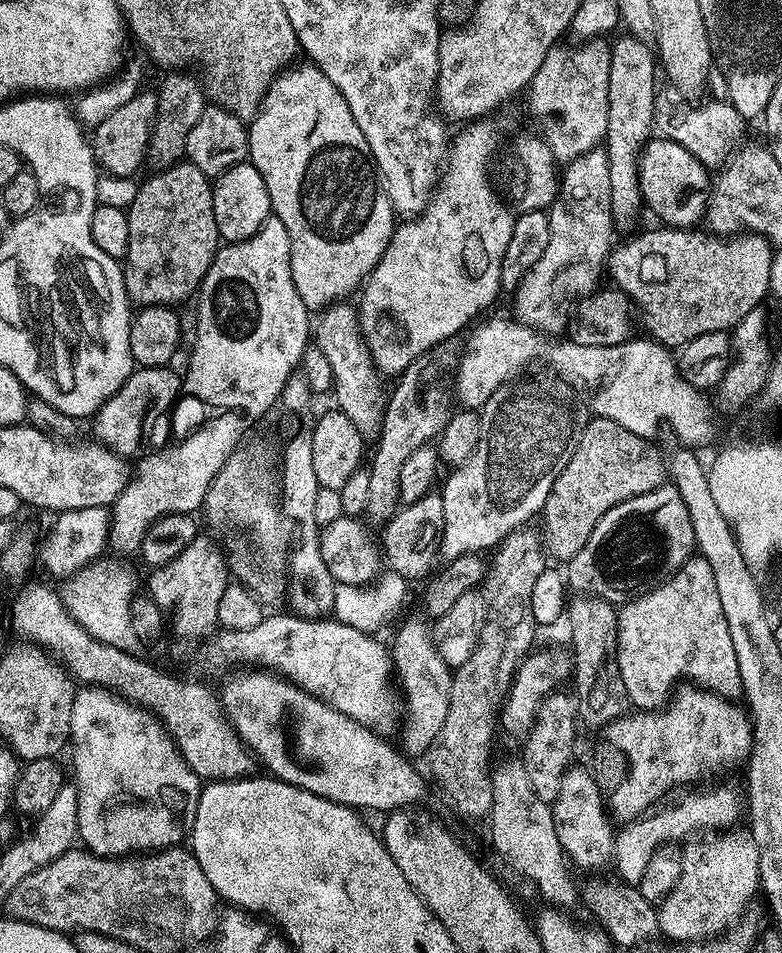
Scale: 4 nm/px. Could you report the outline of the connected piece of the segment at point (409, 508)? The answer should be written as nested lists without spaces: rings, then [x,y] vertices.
[[[429,490],[413,504],[405,503],[392,513],[383,528],[382,551],[387,567],[409,582],[422,579],[431,570],[432,559],[434,561],[437,559],[440,551],[440,535],[444,533],[444,511],[440,492]]]

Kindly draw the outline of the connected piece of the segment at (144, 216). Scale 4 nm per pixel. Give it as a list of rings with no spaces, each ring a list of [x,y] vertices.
[[[173,162],[159,170],[161,172],[154,173],[148,181],[140,184],[134,202],[126,210],[130,222],[130,246],[124,255],[122,267],[128,299],[136,306],[176,306],[179,300],[186,299],[191,292],[193,295],[210,270],[216,249],[222,244],[218,222],[214,222],[210,177],[202,174],[198,166],[187,162]]]

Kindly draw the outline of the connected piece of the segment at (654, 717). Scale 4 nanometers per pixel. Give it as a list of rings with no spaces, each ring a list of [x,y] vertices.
[[[707,690],[695,691],[684,692],[680,697],[677,695],[663,710],[640,710],[635,713],[637,716],[621,715],[607,725],[608,738],[600,750],[598,779],[607,807],[617,821],[620,819],[620,822],[629,822],[644,816],[672,789],[695,781],[695,776],[703,768],[720,768],[723,764],[734,763],[735,760],[747,761],[748,754],[752,751],[752,725],[749,713],[743,707],[734,708],[729,699],[718,694]]]

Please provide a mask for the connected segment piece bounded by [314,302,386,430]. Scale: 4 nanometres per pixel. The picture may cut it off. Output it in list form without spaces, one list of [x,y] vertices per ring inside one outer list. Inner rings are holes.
[[[348,302],[329,304],[314,320],[314,344],[330,362],[333,370],[333,389],[336,396],[335,407],[354,421],[361,430],[379,421],[386,403],[386,388],[380,385],[381,373],[378,371],[367,340],[360,327],[360,318],[355,307]]]

